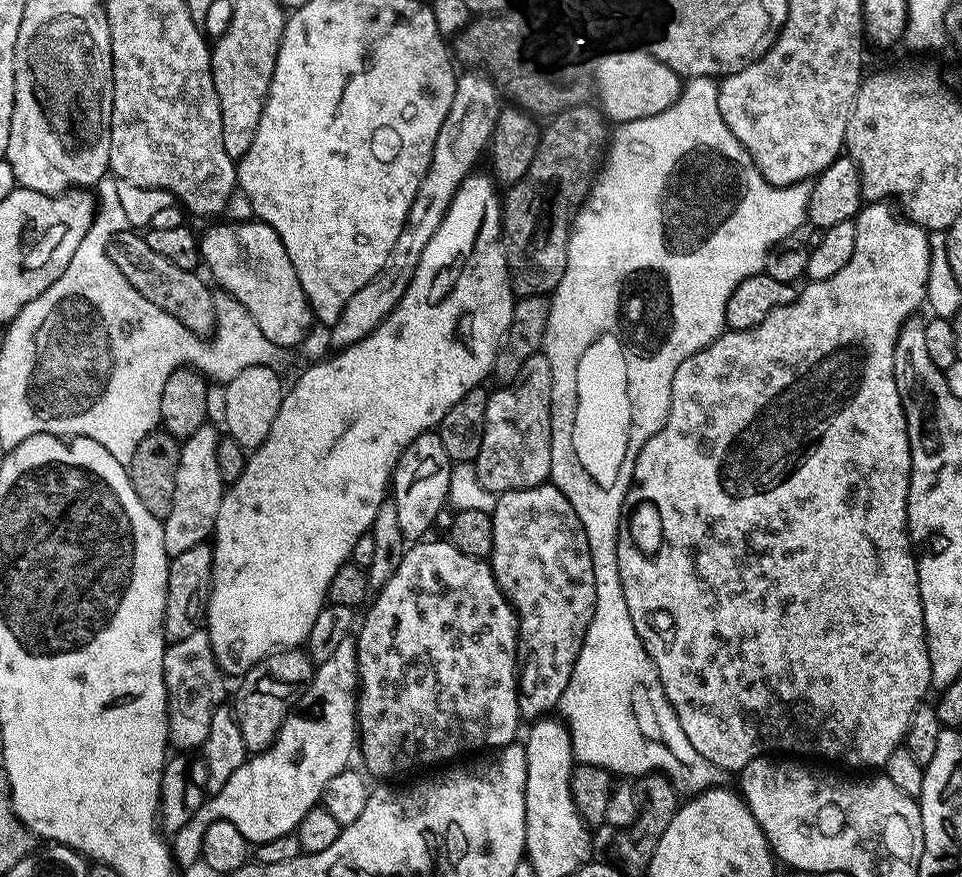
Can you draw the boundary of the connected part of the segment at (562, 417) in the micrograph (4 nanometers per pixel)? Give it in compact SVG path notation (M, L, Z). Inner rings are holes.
M693 76L683 85L683 92L676 103L666 111L641 120L621 123L612 136L612 145L607 145L606 159L595 177L594 183L584 201L575 213L572 232L568 235L568 257L566 258L566 274L562 274L562 282L558 282L556 291L550 296L550 318L546 322L546 334L542 355L548 359L552 367L552 453L550 454L550 480L562 494L566 494L566 502L574 506L574 514L578 514L578 522L586 530L586 542L590 546L590 558L594 562L594 614L590 618L590 626L584 635L582 650L578 654L578 662L574 662L574 674L570 674L570 682L566 682L566 690L558 705L559 715L568 726L572 739L573 757L581 764L602 766L606 771L620 778L639 778L649 774L663 774L676 787L677 793L695 794L705 792L707 788L723 785L726 779L724 769L714 766L694 746L690 746L690 738L682 731L682 726L672 709L672 703L666 698L662 682L658 678L658 670L646 654L646 646L642 646L642 638L638 638L638 630L634 630L634 618L630 618L630 606L626 606L626 594L622 590L622 582L618 574L618 530L624 509L624 499L632 484L634 462L646 446L646 442L662 426L670 410L674 370L682 366L690 354L702 350L710 342L714 342L725 331L726 302L730 294L746 278L759 276L764 272L764 262L773 247L797 235L800 227L805 227L808 218L809 185L801 182L787 184L779 188L762 176L758 166L752 163L750 154L734 138L734 134L722 122L722 114L718 110L716 97L717 81L710 76Z

